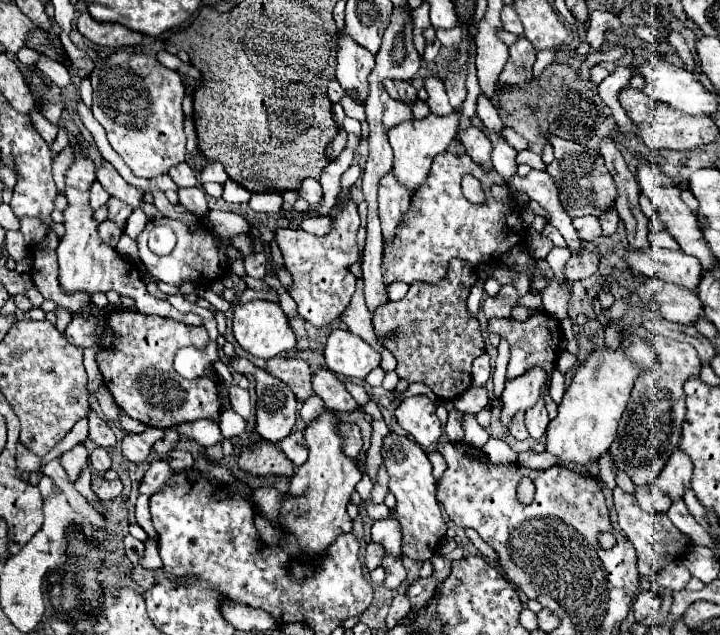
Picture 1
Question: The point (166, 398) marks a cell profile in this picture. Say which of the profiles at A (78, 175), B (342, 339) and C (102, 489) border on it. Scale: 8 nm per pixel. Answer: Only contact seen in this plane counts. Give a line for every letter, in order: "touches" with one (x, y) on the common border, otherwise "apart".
A: touches (167, 318)
B: apart
C: apart

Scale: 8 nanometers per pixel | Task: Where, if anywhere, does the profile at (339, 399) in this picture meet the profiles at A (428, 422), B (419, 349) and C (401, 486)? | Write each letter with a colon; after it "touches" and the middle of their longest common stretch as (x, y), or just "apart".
A: apart
B: apart
C: apart

